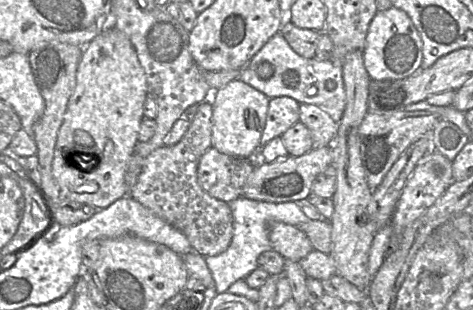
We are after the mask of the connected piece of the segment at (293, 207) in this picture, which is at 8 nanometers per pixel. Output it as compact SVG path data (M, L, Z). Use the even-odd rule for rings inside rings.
M241 196L230 201L229 207L233 216L233 236L229 247L221 254L204 256L206 264L215 281L217 294L227 292L228 288L237 280L244 279L253 270L258 268L259 255L271 250L269 239L270 226L274 222L283 222L296 227L310 220L302 211L298 202L273 203L267 201L252 200Z

